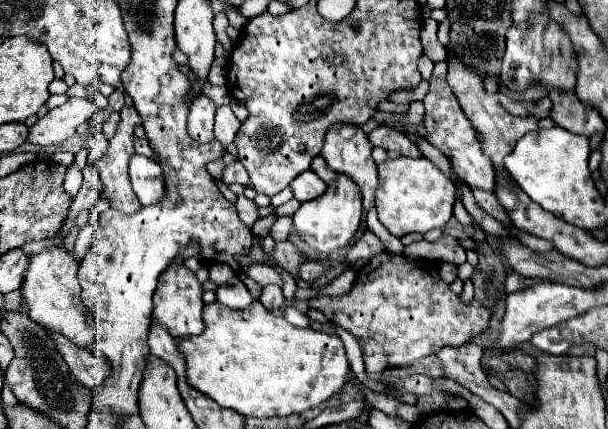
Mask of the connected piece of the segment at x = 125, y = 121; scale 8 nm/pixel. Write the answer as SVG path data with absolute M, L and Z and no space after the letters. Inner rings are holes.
M123 107L121 109L121 123L117 135L109 141L109 149L99 161L99 173L103 181L103 193L101 197L111 201L111 207L123 211L123 213L135 213L141 203L135 197L131 183L129 183L129 173L127 173L127 163L133 153L133 127L139 125L139 115L135 113L133 107Z

